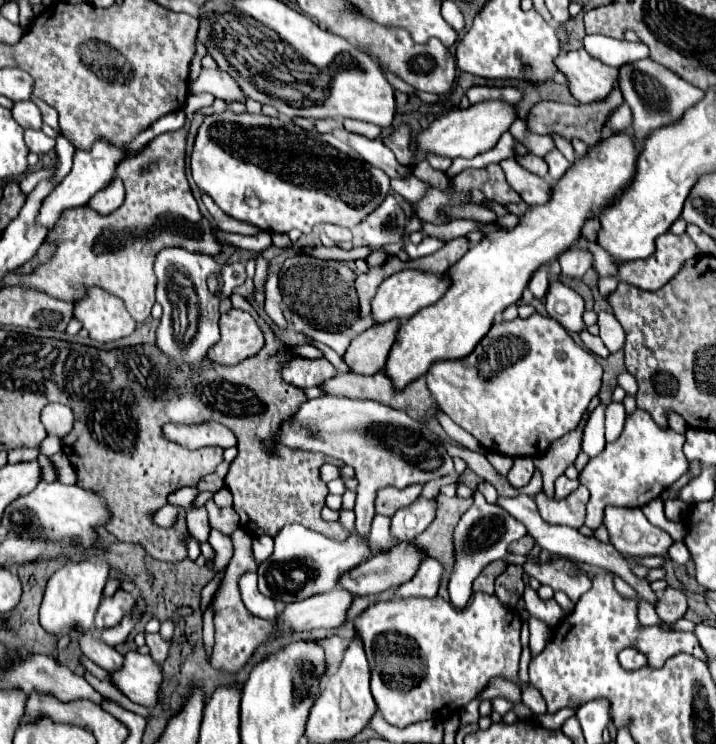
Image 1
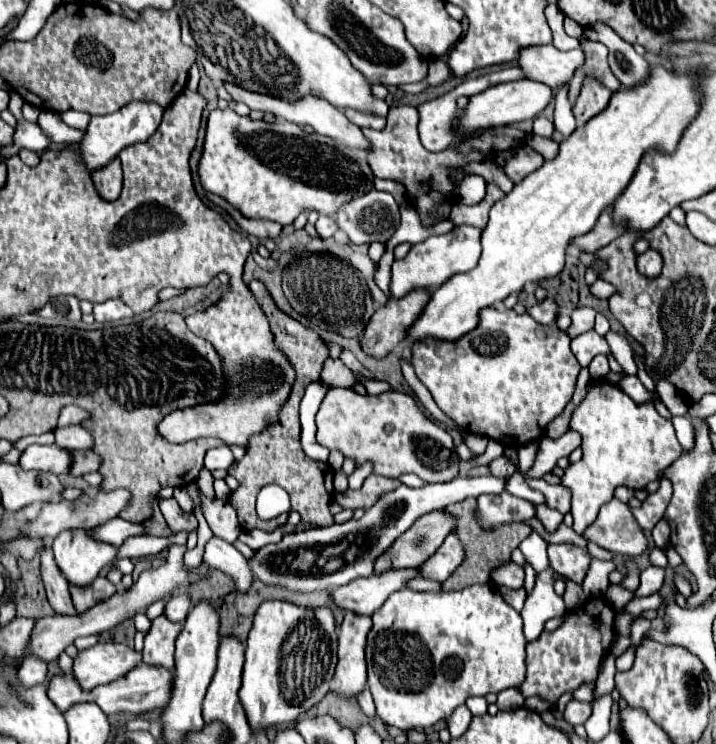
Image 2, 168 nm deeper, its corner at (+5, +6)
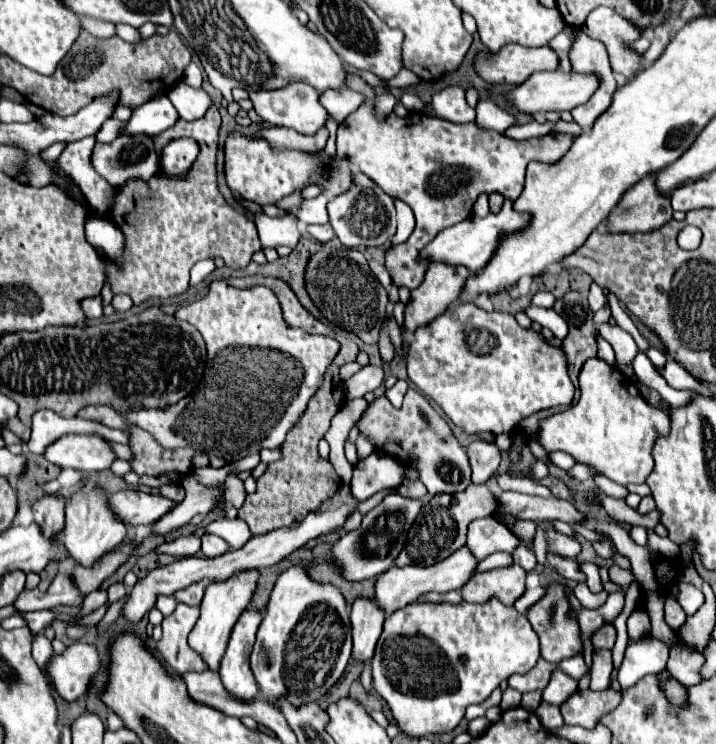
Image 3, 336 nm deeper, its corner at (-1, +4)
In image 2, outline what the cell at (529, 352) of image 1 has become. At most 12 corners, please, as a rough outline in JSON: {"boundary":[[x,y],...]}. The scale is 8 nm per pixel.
{"boundary":[[484,308],[412,366],[460,428],[540,438],[570,402],[570,338]]}

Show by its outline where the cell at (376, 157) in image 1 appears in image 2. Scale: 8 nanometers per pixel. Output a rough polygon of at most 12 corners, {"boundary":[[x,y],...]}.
{"boundary":[[224,84],[234,102],[362,150],[366,138],[336,106],[274,98]]}

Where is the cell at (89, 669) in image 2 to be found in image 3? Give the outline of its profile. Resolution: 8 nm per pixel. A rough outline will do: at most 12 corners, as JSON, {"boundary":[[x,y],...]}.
{"boundary":[[74,642],[48,664],[68,702],[86,696],[98,672],[98,650]]}

